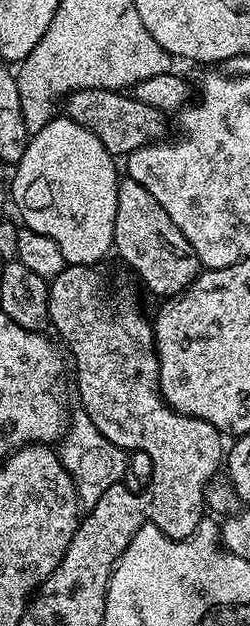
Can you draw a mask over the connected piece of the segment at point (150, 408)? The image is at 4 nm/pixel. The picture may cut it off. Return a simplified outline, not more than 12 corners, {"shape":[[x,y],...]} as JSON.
{"shape":[[98,266],[49,283],[82,414],[149,453],[143,512],[189,539],[224,436],[159,392],[152,324]]}

